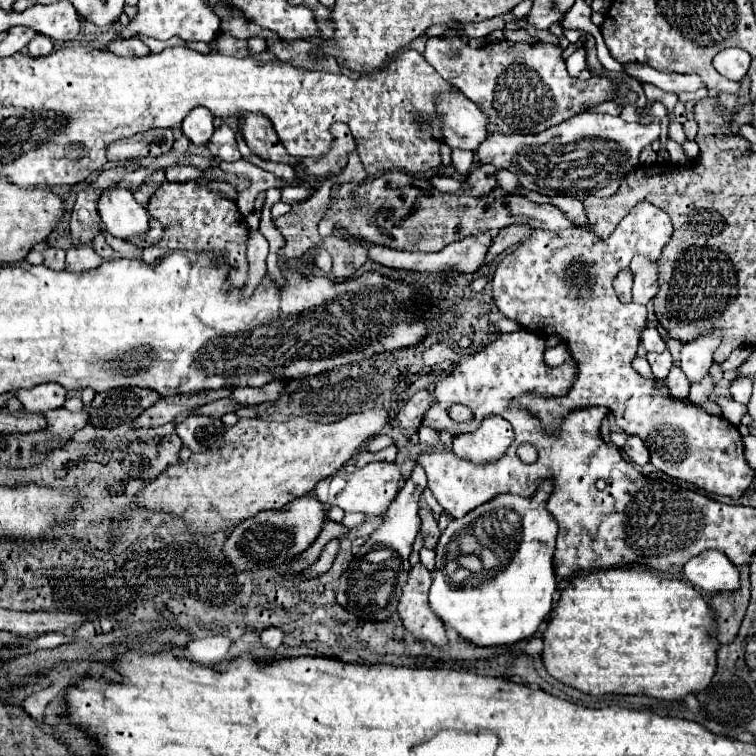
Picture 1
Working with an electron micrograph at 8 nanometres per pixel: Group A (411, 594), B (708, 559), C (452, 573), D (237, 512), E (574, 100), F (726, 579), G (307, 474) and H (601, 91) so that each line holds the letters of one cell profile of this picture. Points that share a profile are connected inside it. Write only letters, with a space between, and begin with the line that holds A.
A
B F
C
D G
E H

